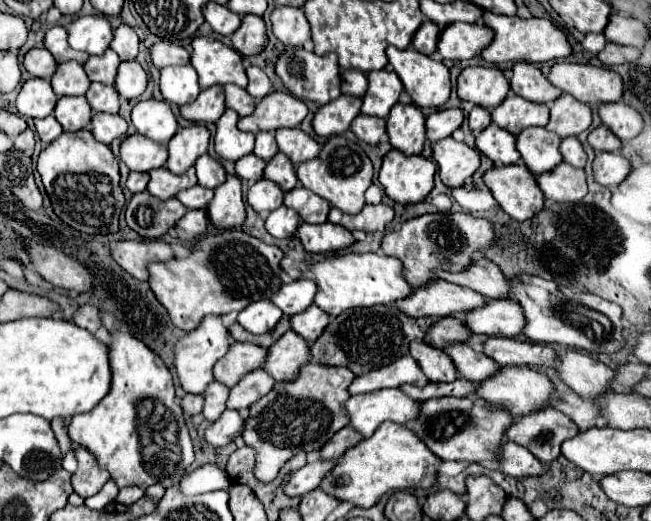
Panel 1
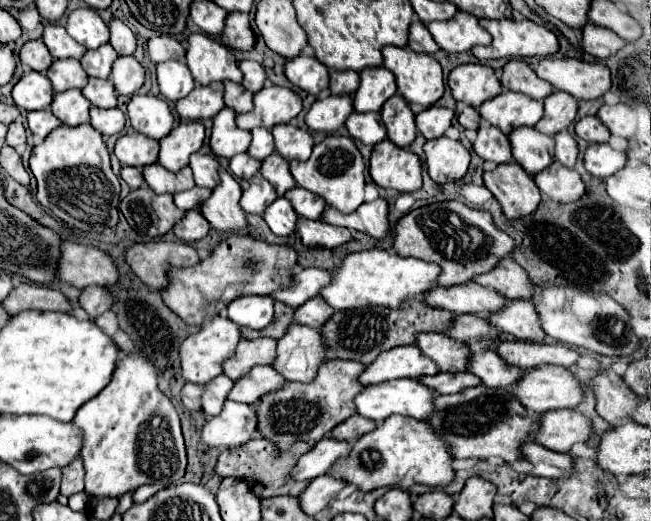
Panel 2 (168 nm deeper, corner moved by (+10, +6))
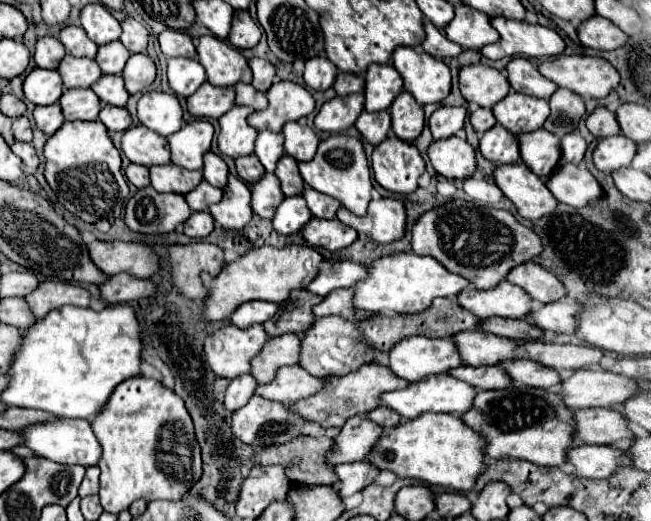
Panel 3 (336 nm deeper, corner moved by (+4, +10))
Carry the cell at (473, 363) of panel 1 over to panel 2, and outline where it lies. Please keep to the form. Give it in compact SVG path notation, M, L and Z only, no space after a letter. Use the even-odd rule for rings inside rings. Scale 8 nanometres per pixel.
M473 350L469 354L467 370L481 378L489 388L505 388L519 380L521 368L505 364L493 350Z

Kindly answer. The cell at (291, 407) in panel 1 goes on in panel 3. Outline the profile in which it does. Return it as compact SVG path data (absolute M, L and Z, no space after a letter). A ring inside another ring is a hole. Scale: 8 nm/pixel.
M363 364L357 372L351 372L345 376L333 376L329 380L331 384L327 384L323 392L295 404L295 412L299 412L299 416L303 416L309 422L319 422L323 428L329 428L329 426L341 428L351 416L367 414L375 410L381 404L381 394L409 386L407 380L395 376L387 366L381 366L381 364L367 364L367 366Z

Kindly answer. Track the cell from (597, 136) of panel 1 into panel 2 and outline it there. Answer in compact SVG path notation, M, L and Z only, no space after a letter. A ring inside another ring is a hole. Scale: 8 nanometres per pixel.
M585 116L575 124L575 132L579 138L587 140L587 142L607 142L609 140L609 130L601 124L601 120L597 116Z

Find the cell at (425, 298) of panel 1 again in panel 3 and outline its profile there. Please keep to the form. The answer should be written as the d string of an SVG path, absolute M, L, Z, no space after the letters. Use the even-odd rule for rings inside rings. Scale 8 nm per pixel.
M507 280L493 290L467 288L457 296L457 300L463 304L463 308L467 308L469 312L481 318L501 316L501 318L525 320L533 310L531 296L523 288Z

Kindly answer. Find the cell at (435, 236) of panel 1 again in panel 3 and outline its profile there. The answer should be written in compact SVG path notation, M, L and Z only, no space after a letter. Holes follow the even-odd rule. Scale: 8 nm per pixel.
M453 200L439 208L425 212L413 226L413 252L419 256L433 256L449 272L455 272L479 290L491 290L519 264L537 258L543 252L541 238L515 220L507 210L477 206L465 200Z

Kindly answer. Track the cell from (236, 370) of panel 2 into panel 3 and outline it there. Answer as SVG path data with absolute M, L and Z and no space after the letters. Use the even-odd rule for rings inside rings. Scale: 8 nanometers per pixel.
M283 334L267 340L267 348L253 360L251 374L259 378L259 384L269 384L277 370L287 364L297 364L301 352L301 340L295 334Z

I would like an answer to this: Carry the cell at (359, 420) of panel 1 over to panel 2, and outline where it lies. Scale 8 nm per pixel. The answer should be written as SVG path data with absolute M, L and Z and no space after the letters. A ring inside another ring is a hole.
M411 378L365 386L355 396L357 414L381 424L391 414L423 420L433 412L433 392Z

